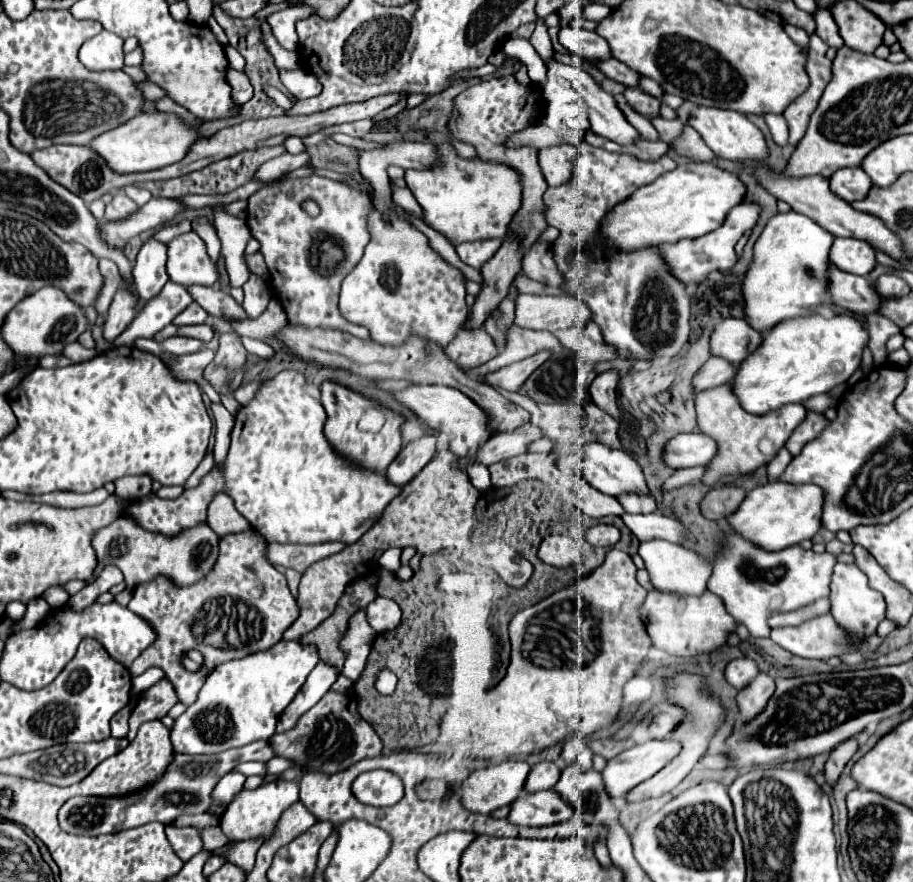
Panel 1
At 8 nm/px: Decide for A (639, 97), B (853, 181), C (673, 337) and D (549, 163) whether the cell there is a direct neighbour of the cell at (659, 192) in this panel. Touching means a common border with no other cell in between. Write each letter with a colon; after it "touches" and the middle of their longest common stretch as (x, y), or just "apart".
A: apart
B: apart
C: touches (627, 199)
D: apart

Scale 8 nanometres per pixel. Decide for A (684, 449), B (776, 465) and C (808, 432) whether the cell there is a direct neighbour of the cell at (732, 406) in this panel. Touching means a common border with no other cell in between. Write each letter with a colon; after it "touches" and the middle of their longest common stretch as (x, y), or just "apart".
A: touches (714, 441)
B: touches (774, 456)
C: touches (795, 429)

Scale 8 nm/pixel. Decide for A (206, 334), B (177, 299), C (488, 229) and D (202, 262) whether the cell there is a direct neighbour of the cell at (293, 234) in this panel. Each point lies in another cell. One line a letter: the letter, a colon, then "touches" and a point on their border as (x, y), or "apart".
A: apart
B: apart
C: apart
D: apart

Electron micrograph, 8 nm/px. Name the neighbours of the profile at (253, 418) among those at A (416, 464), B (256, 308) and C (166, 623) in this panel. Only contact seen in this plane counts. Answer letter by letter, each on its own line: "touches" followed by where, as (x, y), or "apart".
A: touches (391, 481)
B: apart
C: touches (261, 534)

